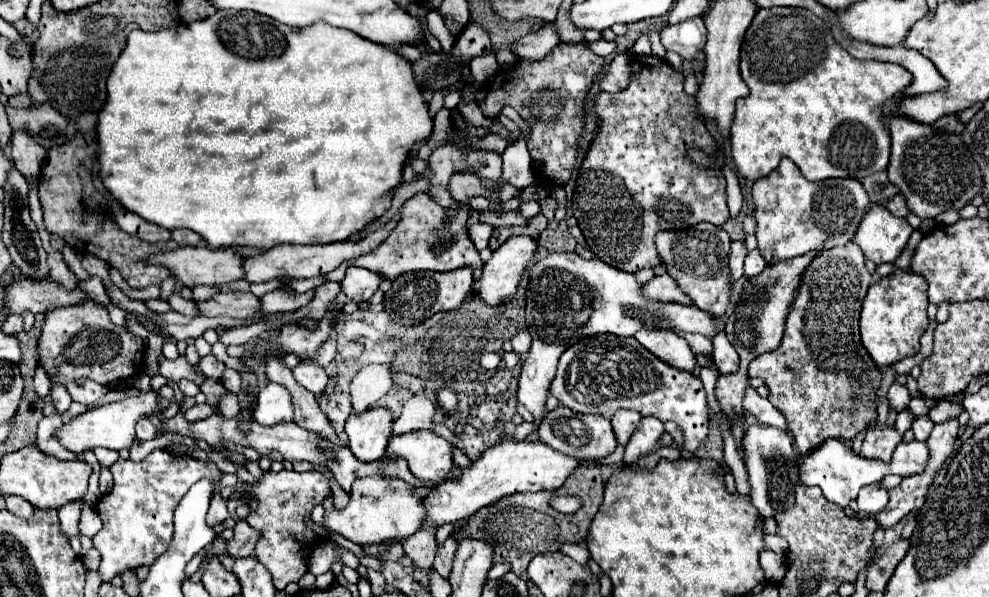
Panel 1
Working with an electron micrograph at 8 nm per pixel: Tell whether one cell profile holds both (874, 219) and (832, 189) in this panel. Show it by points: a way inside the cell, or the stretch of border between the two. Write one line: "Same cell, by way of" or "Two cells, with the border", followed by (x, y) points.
Two cells, with the border (853, 241), (859, 224), (863, 221), (863, 216), (868, 212), (871, 204)

